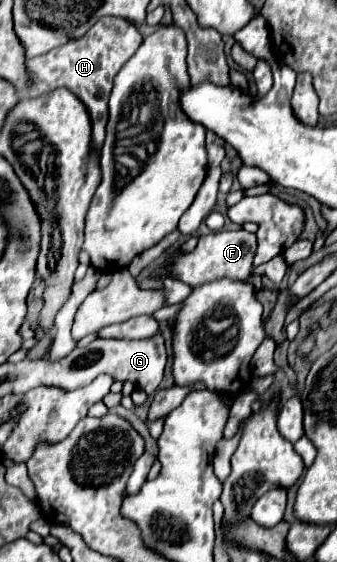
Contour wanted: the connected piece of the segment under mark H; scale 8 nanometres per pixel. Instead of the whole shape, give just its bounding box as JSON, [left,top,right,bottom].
[27,17,143,155]

